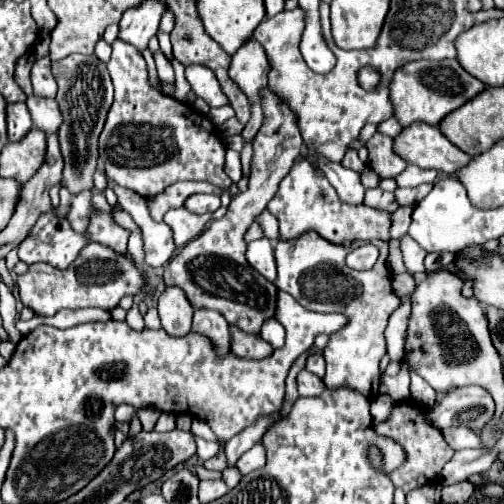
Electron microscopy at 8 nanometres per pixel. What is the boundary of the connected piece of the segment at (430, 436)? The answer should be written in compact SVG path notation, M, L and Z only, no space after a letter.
M407 401L399 403L399 405L393 409L389 421L375 425L375 431L377 431L379 435L383 435L383 437L389 437L389 439L393 439L393 441L399 441L399 443L403 445L403 449L405 449L405 455L407 455L407 457L405 457L405 463L403 463L399 469L395 469L395 471L391 473L393 485L395 485L395 487L401 487L405 493L411 491L411 489L415 489L415 487L427 485L429 481L435 481L435 475L437 475L437 479L439 479L439 473L437 473L437 471L441 471L443 465L445 465L445 463L453 457L453 453L455 453L455 451L447 445L447 441L443 439L441 431L427 423L425 413L423 413L419 407L415 407L415 403L407 403Z

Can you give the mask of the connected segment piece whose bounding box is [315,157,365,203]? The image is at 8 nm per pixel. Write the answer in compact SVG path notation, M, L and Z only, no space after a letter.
M315 157L315 163L345 203L363 203L365 191L359 181L359 173L343 167L341 163L331 163L323 157Z

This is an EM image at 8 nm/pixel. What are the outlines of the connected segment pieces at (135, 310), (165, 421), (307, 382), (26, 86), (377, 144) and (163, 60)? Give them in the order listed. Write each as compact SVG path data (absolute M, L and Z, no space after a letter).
M133 303L133 307L127 311L127 323L129 323L133 329L143 329L143 327L145 327L143 315L141 315L137 303Z
M163 413L153 427L153 431L159 431L159 433L171 431L171 429L175 429L175 415L171 415L171 413Z
M303 369L299 375L297 375L297 385L299 385L299 393L301 397L317 397L321 395L321 391L325 389L325 383L321 377L313 375L311 371Z
M23 57L23 59L19 59L19 63L17 63L17 71L15 71L15 75L17 75L15 81L23 87L23 91L25 91L27 95L33 93L33 89L31 89L31 79L29 79L31 67L33 67L33 59L31 59L31 57Z
M375 133L367 141L367 149L369 149L369 165L381 177L397 177L407 167L407 163L393 151L393 139L383 133Z
M155 51L155 63L157 63L157 75L161 81L167 81L167 83L173 83L175 81L175 75L173 75L173 67L169 63L169 59L163 55L163 51Z

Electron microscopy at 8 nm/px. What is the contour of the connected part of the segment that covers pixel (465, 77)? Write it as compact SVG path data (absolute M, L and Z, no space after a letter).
M443 59L443 61L413 61L403 65L393 81L391 81L391 101L395 107L395 117L399 119L399 123L403 127L409 127L415 121L423 121L429 125L439 125L443 121L445 115L449 115L451 111L459 109L463 103L471 101L475 95L479 95L487 85L475 77L469 77L469 73L461 67L461 63L457 59Z

